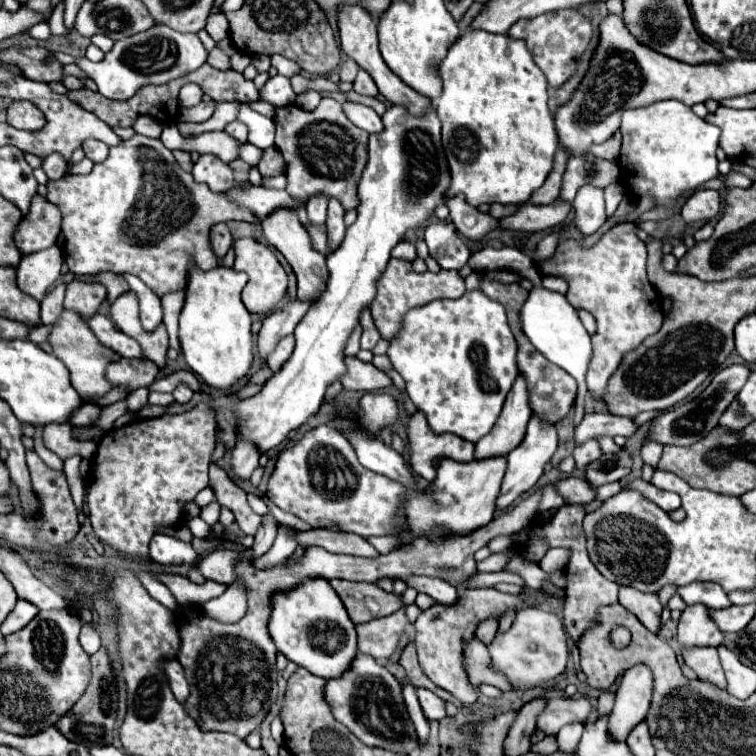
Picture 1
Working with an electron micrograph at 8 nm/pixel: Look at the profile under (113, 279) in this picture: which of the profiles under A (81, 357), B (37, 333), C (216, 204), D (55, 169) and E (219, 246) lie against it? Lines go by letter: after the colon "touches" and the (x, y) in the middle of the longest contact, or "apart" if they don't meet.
A: apart
B: apart
C: touches (100, 272)
D: apart
E: apart

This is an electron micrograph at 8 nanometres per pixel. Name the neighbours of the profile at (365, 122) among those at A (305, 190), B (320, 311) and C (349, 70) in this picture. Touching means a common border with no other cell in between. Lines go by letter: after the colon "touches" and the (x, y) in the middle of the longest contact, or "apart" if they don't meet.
A: touches (353, 122)
B: touches (382, 127)
C: apart

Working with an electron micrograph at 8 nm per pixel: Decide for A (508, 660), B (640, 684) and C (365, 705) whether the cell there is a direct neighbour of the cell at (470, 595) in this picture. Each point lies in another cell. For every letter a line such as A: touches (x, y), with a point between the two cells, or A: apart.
A: touches (525, 607)
B: apart
C: apart

